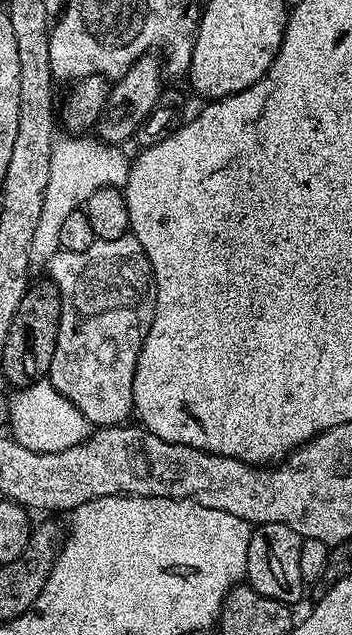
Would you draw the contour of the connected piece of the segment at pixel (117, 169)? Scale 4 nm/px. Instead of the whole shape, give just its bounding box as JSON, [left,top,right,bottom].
[31,133,131,261]

